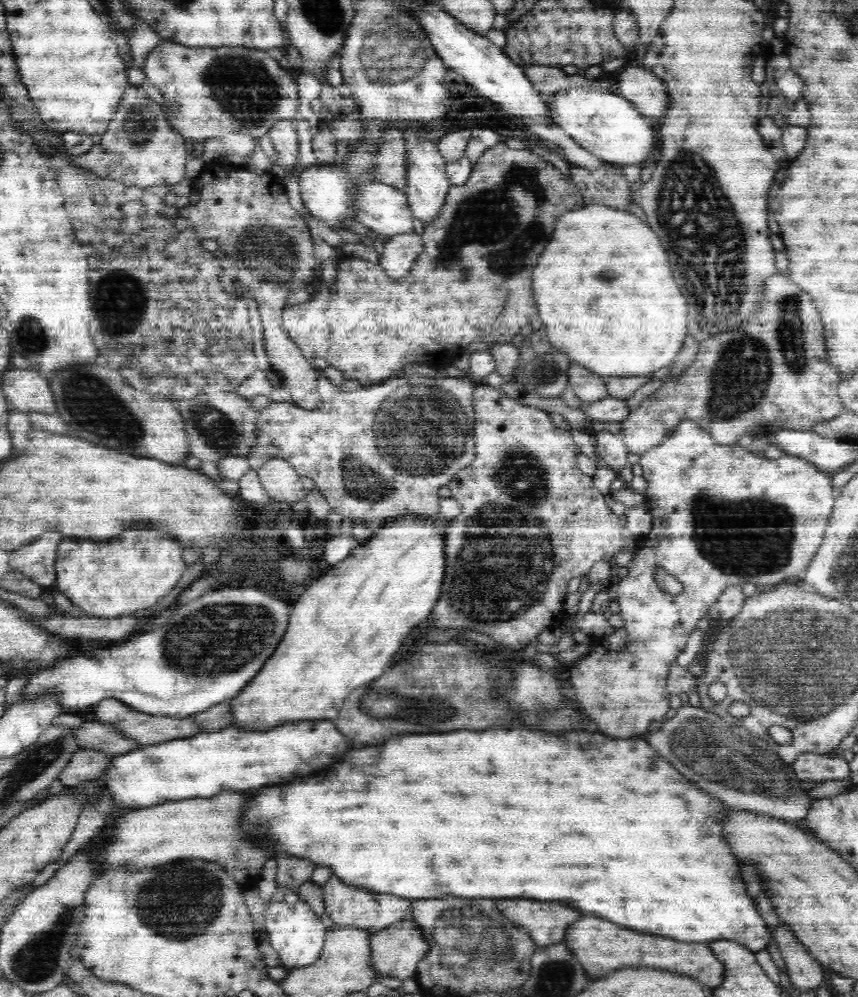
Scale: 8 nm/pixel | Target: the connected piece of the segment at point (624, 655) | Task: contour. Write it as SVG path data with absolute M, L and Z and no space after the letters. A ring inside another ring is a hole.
M685 417L680 420L678 428L662 444L658 444L642 454L639 459L642 466L642 476L646 480L648 487L645 490L645 502L653 517L653 526L650 533L641 538L638 550L633 554L633 560L628 564L628 576L614 581L610 590L617 600L620 607L620 616L624 619L624 626L616 629L616 632L603 637L595 637L594 646L589 648L589 652L581 656L573 663L570 670L570 682L576 690L576 698L580 702L580 708L588 712L586 716L598 724L598 730L608 734L608 736L644 736L647 734L648 724L654 721L663 722L671 713L670 691L666 686L666 678L670 672L670 666L676 663L678 654L686 648L692 630L696 628L698 622L702 622L710 606L714 605L720 594L728 586L744 586L744 584L755 584L759 588L766 588L770 584L780 584L781 580L802 576L802 573L808 569L810 562L813 560L816 550L820 548L828 522L831 518L837 493L833 487L832 473L821 471L808 460L800 457L783 455L778 459L768 459L767 457L758 458L754 453L750 454L740 445L721 445L718 444L712 436L696 424L695 420ZM657 569L662 569L670 575L674 575L684 587L680 593L670 594L662 591L656 583L655 573Z

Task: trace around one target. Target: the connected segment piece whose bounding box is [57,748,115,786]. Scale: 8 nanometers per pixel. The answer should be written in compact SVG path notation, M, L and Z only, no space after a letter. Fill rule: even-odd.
M91 748L81 749L72 755L70 762L57 778L64 786L79 785L82 781L96 780L100 776L104 776L103 772L114 757Z

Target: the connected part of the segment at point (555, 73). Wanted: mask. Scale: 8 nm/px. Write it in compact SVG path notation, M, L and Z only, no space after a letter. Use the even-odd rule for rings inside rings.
M529 65L522 69L545 102L548 102L561 90L581 87L584 89L602 88L597 81L588 80L584 76L568 76L566 72L562 71L562 68L558 67Z

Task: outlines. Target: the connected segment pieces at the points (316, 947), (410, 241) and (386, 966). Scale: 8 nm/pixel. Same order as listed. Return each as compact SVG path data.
M278 890L276 896L266 904L265 910L265 930L269 934L272 948L278 952L279 962L284 967L290 969L314 964L324 948L327 929L317 915L302 899L298 900L296 892L288 890Z
M413 232L396 234L385 242L379 257L379 265L391 278L402 278L408 274L412 264L423 251L423 237Z
M405 917L400 922L394 922L372 935L371 938L371 964L374 965L377 981L386 981L381 977L390 977L398 981L406 981L417 975L418 963L430 951L431 943L423 936L422 929L415 924L411 917Z

